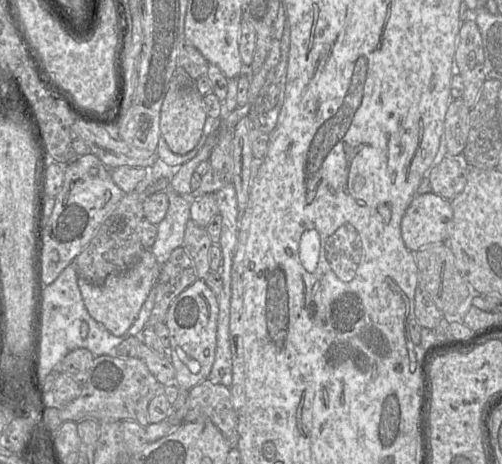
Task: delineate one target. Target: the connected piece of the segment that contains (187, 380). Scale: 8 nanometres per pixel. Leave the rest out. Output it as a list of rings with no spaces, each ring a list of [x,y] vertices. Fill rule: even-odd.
[[[197,279],[170,304],[165,324],[169,330],[170,361],[175,368],[178,388],[190,390],[208,379],[215,359],[218,297],[203,279]]]

